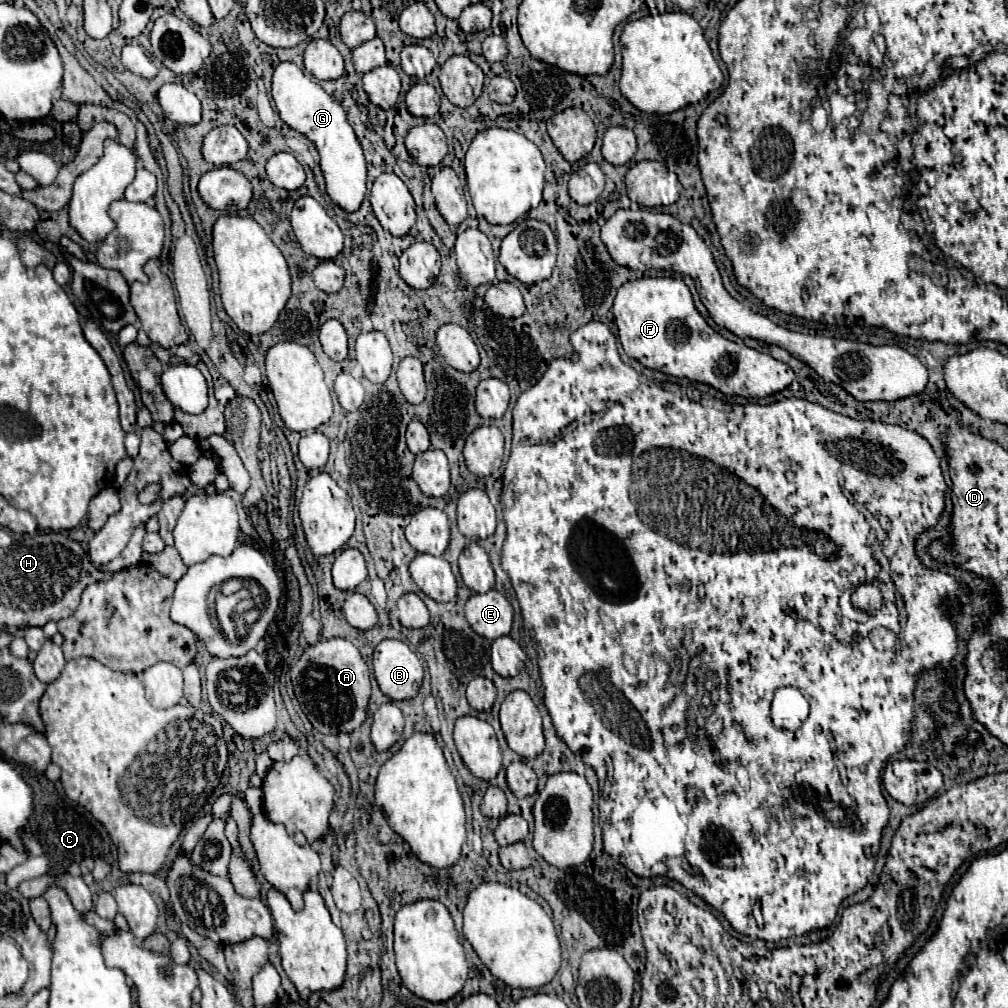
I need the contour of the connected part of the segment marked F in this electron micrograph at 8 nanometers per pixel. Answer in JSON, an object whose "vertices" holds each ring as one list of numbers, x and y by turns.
{"vertices":[[640,278,628,280,614,298,614,322,626,354,642,366,714,386,728,396,764,398,788,388,794,372,770,354,740,346,714,332,700,316,684,280]]}

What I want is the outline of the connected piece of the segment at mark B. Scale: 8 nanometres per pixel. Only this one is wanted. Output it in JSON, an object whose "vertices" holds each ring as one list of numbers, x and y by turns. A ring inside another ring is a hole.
{"vertices":[[382,640,374,648,374,676,388,698,408,700,418,694,424,668,402,640]]}

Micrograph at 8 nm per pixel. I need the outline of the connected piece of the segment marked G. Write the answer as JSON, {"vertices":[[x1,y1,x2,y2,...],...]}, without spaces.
{"vertices":[[280,62,276,66,270,94,282,122,314,142,320,154,326,192,332,202,338,204,344,212,356,212,366,194,366,160,362,146,358,144,358,138,346,120,346,110,292,62]]}

